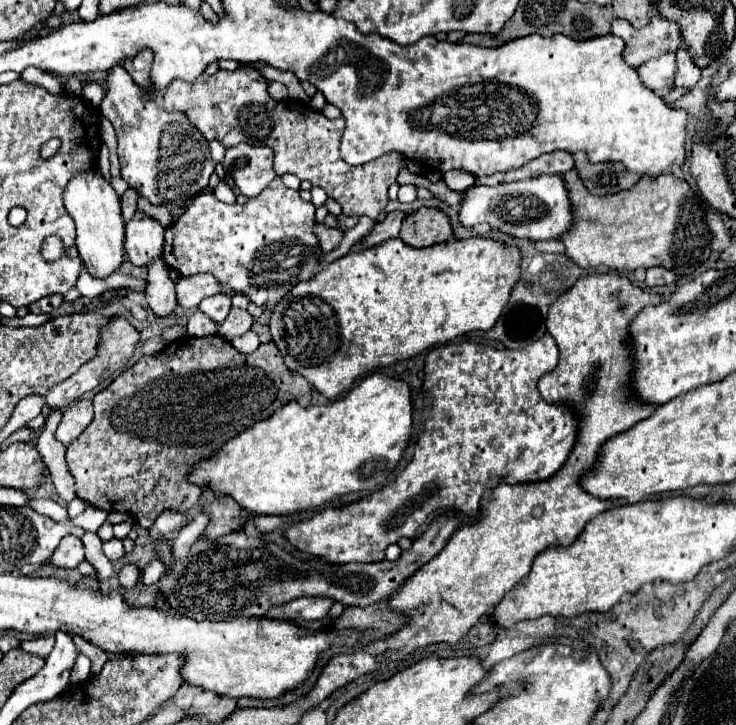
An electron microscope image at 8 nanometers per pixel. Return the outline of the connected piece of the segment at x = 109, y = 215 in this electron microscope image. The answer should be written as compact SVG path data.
M88 168L70 178L64 188L64 206L76 224L76 248L86 270L96 278L108 278L124 260L124 222L120 216L120 198L100 168Z

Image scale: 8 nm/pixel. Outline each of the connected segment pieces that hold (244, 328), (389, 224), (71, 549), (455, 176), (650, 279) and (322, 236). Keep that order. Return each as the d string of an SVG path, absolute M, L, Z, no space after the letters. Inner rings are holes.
M232 308L228 318L220 324L218 328L218 334L226 340L232 340L234 336L242 336L250 330L250 326L253 325L254 318L248 314L248 310L238 310L238 308Z
M394 210L390 214L386 214L386 218L382 222L378 222L374 226L374 230L362 240L362 246L368 248L368 246L376 246L376 244L380 244L380 242L384 242L388 238L396 238L404 218L406 218L406 214L400 212L400 210Z
M64 536L60 546L54 550L50 564L60 568L76 568L84 560L84 544L76 536Z
M448 170L444 172L444 182L450 190L464 190L466 186L474 184L474 176L464 170Z
M648 268L646 270L646 286L664 286L664 284L672 284L676 280L676 274L666 270L666 268Z
M316 224L316 236L320 240L320 246L324 252L332 252L334 248L338 248L340 240L344 238L344 232L338 228L330 228L326 224Z

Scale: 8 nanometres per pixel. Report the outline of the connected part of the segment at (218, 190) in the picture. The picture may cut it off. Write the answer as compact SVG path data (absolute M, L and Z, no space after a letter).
M220 180L220 184L214 188L214 196L216 196L218 200L226 202L226 204L234 204L234 202L236 202L236 194L232 192L232 188L230 188L224 180Z

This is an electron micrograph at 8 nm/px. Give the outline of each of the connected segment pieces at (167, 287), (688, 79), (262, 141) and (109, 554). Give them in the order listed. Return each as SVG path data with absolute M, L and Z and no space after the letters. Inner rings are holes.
M154 258L148 264L148 288L146 302L154 310L156 316L166 316L176 308L176 292L174 282L168 276L168 266L162 258Z
M686 48L676 50L676 62L678 62L678 72L676 72L676 84L674 86L684 86L684 88L694 88L700 80L700 68L694 64Z
M242 68L242 70L232 70L232 72L218 70L212 76L202 74L194 82L176 80L164 94L162 108L166 112L170 110L182 112L204 134L206 140L220 140L226 148L236 146L240 142L246 142L250 146L270 146L274 150L274 170L278 176L290 172L298 176L300 180L310 180L314 186L324 188L326 194L334 198L342 206L342 212L348 216L370 216L372 220L376 220L384 212L384 206L388 202L388 188L396 180L400 162L402 162L402 156L398 152L388 152L372 160L370 164L362 164L362 166L346 164L340 158L340 150L338 150L344 126L346 126L344 118L340 116L336 120L328 120L320 112L310 110L308 106L296 100L282 100L282 102L272 100L272 96L268 94L268 82L254 68Z
M118 538L102 542L102 550L104 550L106 558L112 560L112 562L116 562L116 560L120 560L124 556L124 548L122 548L122 542Z

